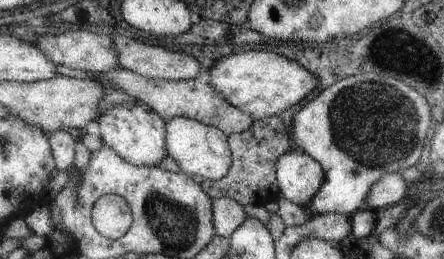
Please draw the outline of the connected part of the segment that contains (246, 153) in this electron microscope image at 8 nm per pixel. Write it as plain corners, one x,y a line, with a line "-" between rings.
275,115
263,119
253,119
247,130
239,132
239,134
230,134
227,137
227,144
231,153
229,170
219,180
203,179
200,182
203,192
212,199
232,198
241,206
246,204
263,206
266,202
276,201
280,190
278,182
275,180
275,160
284,152
294,148
288,127
285,127
285,124

